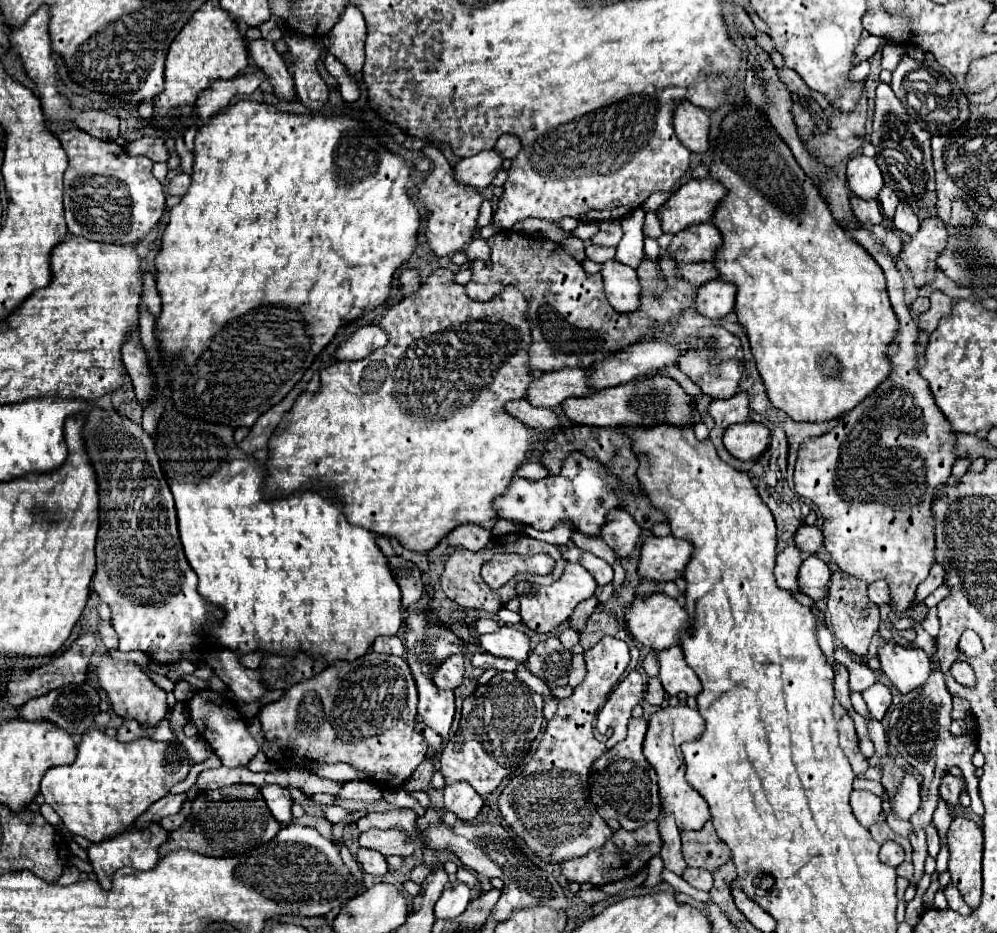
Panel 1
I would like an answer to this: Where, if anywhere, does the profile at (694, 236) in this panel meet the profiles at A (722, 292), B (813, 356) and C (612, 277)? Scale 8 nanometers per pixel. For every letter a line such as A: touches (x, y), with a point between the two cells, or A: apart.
A: apart
B: touches (721, 237)
C: apart

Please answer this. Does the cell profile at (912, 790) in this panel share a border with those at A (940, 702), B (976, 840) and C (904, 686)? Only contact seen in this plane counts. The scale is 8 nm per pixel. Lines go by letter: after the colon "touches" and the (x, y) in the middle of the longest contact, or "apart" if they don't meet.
A: touches (921, 798)
B: apart
C: apart

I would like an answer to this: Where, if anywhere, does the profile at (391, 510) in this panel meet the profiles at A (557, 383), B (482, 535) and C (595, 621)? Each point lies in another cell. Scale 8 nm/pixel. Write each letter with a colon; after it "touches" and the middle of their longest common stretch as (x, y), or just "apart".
A: touches (529, 386)
B: touches (466, 523)
C: apart

